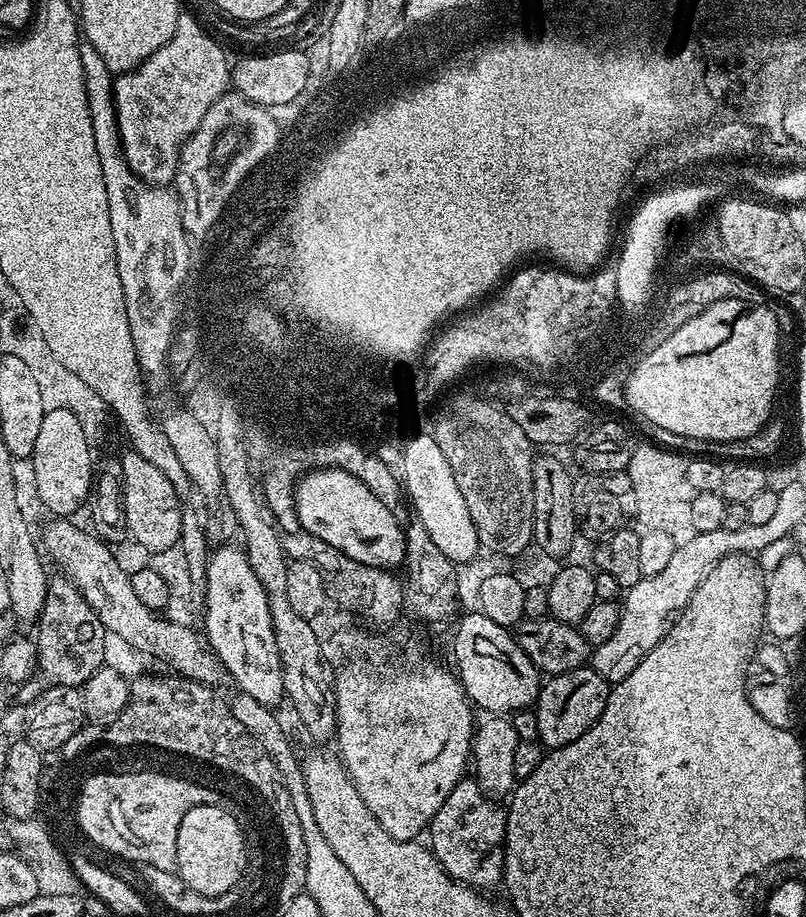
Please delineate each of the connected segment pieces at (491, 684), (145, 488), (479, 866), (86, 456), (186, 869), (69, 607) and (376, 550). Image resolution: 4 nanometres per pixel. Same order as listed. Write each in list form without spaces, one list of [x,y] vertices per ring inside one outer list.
[[[471,610],[460,620],[456,637],[452,640],[452,652],[456,655],[456,668],[464,693],[477,709],[485,708],[488,714],[511,714],[524,708],[532,708],[542,687],[542,673],[523,652],[515,635],[509,629],[498,626],[498,622],[486,618],[478,610]]]
[[[131,448],[119,455],[123,479],[123,508],[129,515],[127,528],[129,537],[150,554],[162,554],[170,549],[183,535],[183,507],[180,494],[174,490],[170,480],[156,466],[147,462]]]
[[[462,778],[450,790],[446,802],[438,806],[438,814],[434,814],[432,823],[426,829],[427,843],[430,845],[433,854],[446,874],[454,877],[459,884],[467,888],[477,890],[489,890],[488,888],[500,888],[504,878],[504,839],[506,838],[506,826],[508,825],[508,813],[495,799],[488,796],[480,788],[475,778]]]
[[[58,409],[44,413],[30,463],[32,480],[36,483],[36,496],[53,512],[53,517],[75,517],[81,497],[89,495],[93,489],[94,464],[92,468],[92,448],[88,440],[89,433],[84,432],[82,422],[70,410]]]
[[[194,806],[178,826],[176,872],[198,894],[220,892],[236,879],[243,863],[243,845],[236,824],[215,806]]]
[[[56,574],[49,579],[48,593],[36,630],[36,669],[31,678],[19,685],[21,701],[38,698],[42,692],[54,686],[80,688],[88,681],[90,674],[94,674],[94,670],[105,667],[104,651],[108,648],[109,637],[98,614],[90,610],[90,602],[82,598],[80,591],[72,585],[67,576]]]
[[[317,468],[299,477],[300,484],[295,485],[297,516],[303,531],[320,538],[332,547],[337,547],[342,554],[360,563],[394,566],[400,559],[401,549],[406,544],[404,528],[395,520],[382,502],[378,500],[354,475],[338,468]]]

